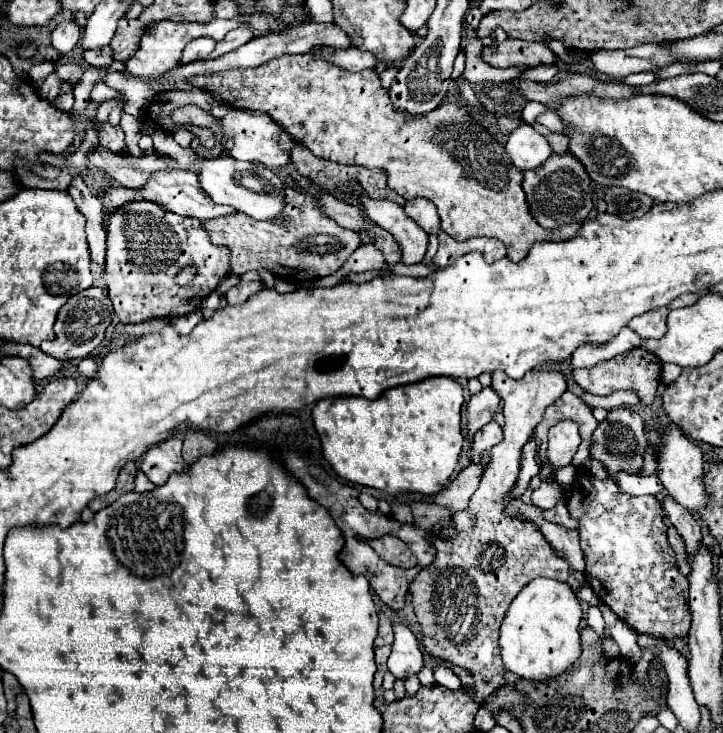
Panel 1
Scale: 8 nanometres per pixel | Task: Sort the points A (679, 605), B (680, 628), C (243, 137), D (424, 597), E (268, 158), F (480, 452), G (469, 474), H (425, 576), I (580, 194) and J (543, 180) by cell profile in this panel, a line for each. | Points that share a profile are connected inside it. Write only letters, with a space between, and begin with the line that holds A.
A B
C E
D H
F
G
I J

